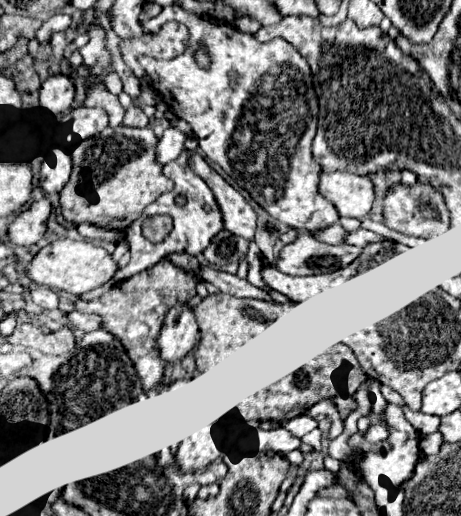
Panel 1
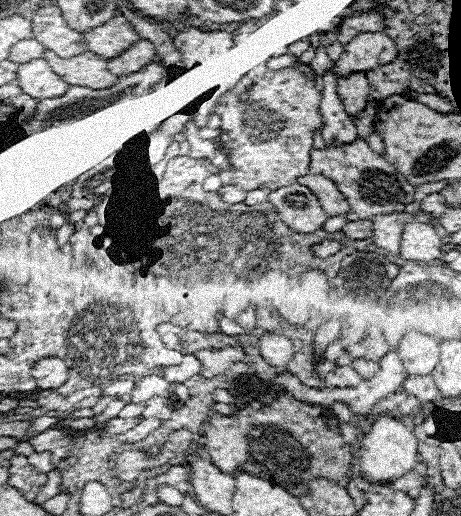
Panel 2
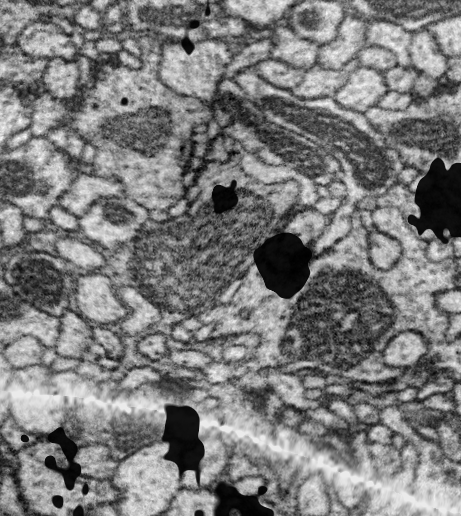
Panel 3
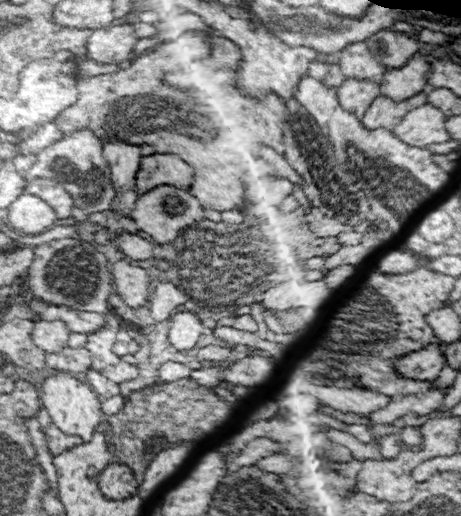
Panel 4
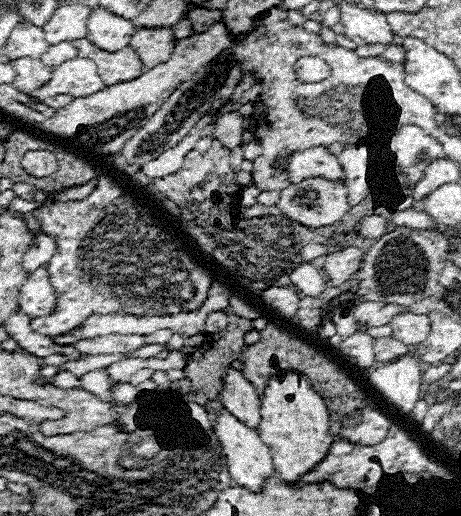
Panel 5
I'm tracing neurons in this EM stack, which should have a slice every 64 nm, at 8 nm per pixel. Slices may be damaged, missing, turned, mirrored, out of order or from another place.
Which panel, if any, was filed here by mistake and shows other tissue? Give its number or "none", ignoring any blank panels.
1

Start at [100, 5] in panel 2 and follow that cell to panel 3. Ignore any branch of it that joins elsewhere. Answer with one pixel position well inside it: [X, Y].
[317, 20]

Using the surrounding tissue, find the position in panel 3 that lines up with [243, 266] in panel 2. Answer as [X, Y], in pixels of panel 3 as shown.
[161, 286]

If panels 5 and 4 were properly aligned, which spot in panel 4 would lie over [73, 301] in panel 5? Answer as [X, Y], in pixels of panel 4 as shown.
[396, 361]

